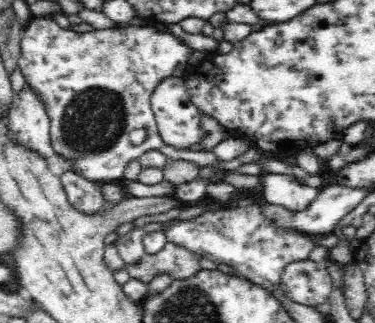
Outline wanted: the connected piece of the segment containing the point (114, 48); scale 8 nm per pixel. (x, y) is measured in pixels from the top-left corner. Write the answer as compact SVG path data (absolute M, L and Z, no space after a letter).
M50 16L32 18L23 30L21 55L17 66L26 84L44 103L44 109L50 119L51 143L55 153L70 161L70 171L94 183L117 182L123 180L126 165L140 158L148 150L159 150L166 158L186 160L200 166L215 164L220 171L231 172L244 164L258 164L262 172L288 174L296 179L309 177L295 162L277 160L264 156L263 151L249 147L244 154L234 160L220 160L212 151L184 150L168 146L162 141L157 122L151 109L151 94L168 77L174 76L178 63L186 63L192 49L184 46L176 36L168 32L158 32L155 24L144 26L124 25L120 30L96 30L78 33L63 30Z

